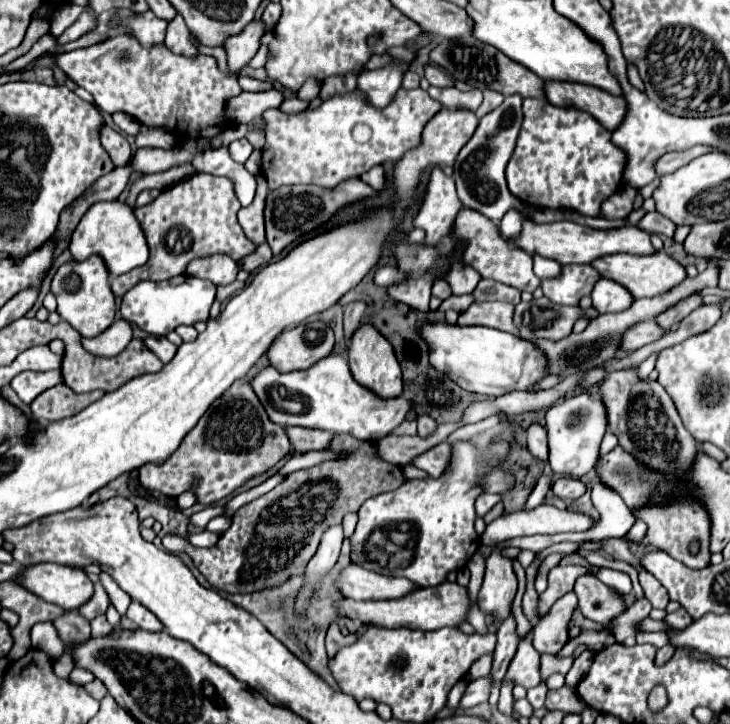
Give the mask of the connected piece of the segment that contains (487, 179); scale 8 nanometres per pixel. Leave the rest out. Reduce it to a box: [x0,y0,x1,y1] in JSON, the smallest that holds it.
[454,94,530,222]

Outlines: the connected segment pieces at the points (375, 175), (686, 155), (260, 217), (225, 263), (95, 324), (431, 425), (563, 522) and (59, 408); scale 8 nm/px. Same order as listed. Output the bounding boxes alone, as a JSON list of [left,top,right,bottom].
[[360,166,384,190],[654,148,710,176],[238,174,268,246],[186,254,238,286],[52,254,116,338],[418,416,436,438],[482,504,592,546],[30,384,106,426]]

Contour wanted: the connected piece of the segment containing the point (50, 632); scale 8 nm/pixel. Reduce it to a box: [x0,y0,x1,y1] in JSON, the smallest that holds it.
[30,622,64,660]

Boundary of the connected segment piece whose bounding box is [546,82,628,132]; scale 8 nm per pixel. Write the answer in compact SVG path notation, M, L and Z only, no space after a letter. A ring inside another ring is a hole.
M548 82L546 98L560 108L578 108L588 112L610 132L614 132L624 122L628 112L628 104L624 98L610 96L600 88L584 84Z

